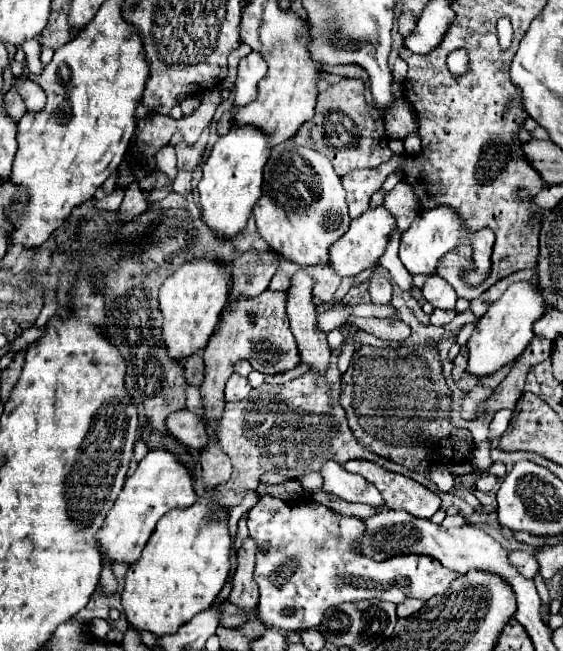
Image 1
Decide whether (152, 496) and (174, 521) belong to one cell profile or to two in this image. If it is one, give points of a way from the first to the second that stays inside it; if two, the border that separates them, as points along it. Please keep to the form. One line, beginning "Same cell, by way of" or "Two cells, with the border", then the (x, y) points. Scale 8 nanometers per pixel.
Two cells, with the border (137, 561), (141, 557), (141, 552), (147, 545), (151, 534), (155, 531), (157, 522), (166, 513), (169, 513), (169, 510), (192, 506), (198, 498)

